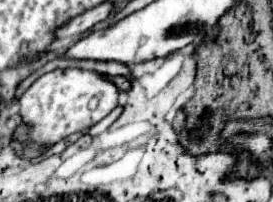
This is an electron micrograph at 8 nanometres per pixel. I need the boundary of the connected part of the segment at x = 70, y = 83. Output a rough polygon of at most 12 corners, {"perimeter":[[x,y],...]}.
{"perimeter":[[55,69],[19,99],[25,147],[85,133],[119,105],[87,69]]}

